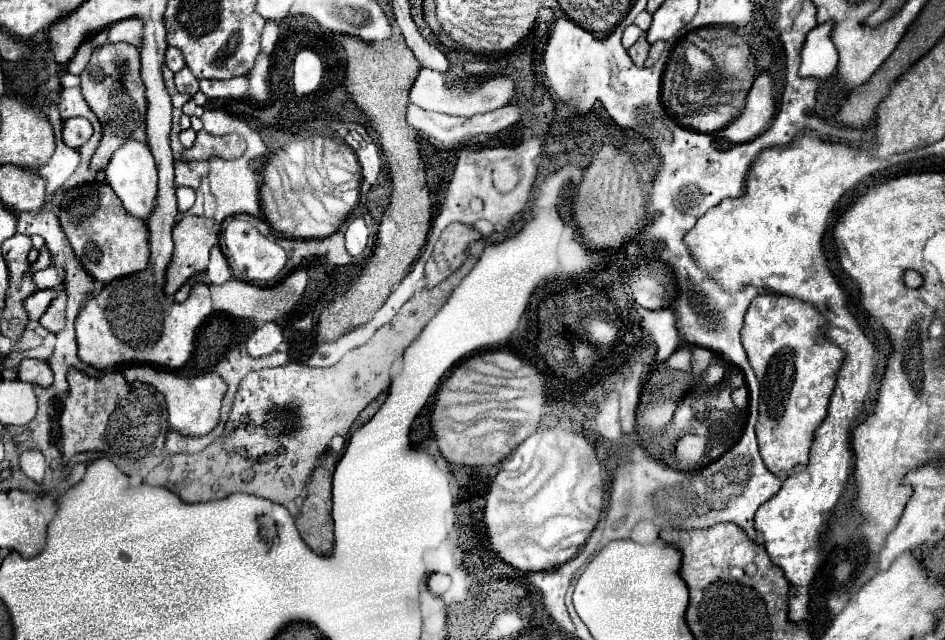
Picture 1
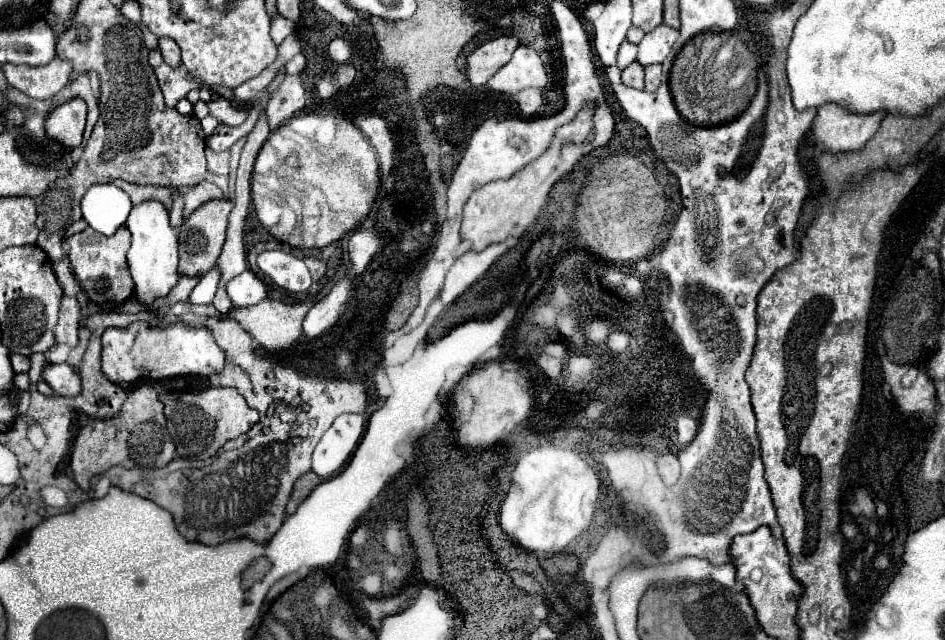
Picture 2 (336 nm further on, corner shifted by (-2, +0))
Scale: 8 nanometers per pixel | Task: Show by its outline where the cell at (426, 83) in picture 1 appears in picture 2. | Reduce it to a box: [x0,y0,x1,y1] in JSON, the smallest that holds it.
[486,46,546,94]

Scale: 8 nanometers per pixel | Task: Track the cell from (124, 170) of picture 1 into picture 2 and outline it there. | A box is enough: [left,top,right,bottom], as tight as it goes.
[126,200,180,314]

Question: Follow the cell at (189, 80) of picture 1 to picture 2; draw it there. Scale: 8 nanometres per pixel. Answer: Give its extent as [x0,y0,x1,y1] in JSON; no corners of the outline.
[158,38,180,66]

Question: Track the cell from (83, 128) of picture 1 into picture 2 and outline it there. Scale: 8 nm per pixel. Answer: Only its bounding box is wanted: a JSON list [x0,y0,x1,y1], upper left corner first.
[44,98,86,150]

